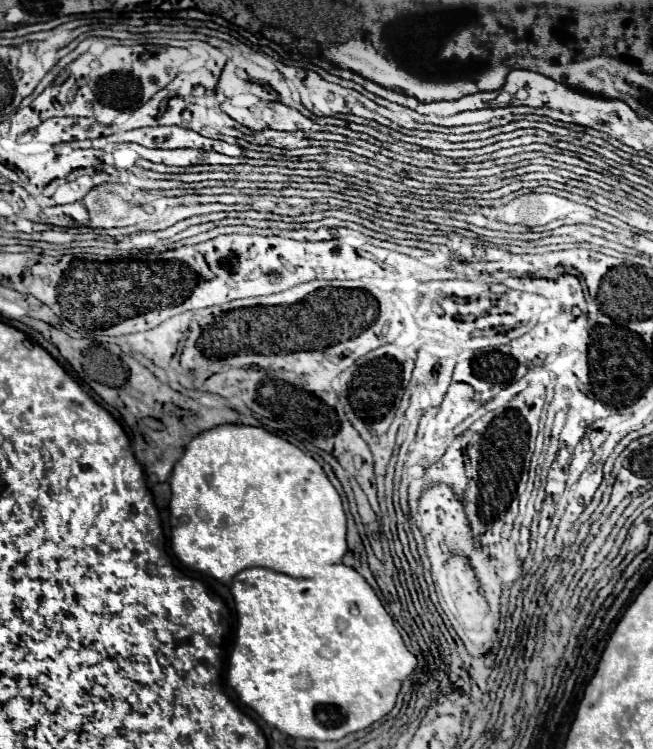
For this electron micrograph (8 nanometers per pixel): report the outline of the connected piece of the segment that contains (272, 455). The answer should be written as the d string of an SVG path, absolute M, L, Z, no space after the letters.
M220 425L208 431L202 431L198 437L194 437L188 447L184 457L174 465L174 471L170 476L170 525L172 534L172 551L174 555L190 569L212 575L220 583L228 585L236 573L248 567L268 567L278 573L286 573L290 577L303 579L326 579L331 573L335 575L335 570L330 569L330 565L339 564L347 551L347 519L343 509L342 499L336 493L334 485L328 481L324 475L322 467L306 453L302 453L296 445L268 433L262 427L248 427L248 425Z

